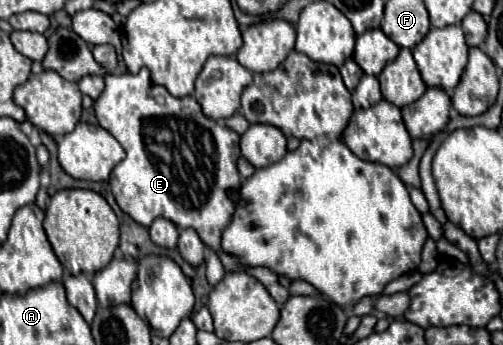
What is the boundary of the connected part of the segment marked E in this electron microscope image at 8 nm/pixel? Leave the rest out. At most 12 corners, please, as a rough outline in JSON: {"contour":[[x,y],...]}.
{"contour":[[139,74],[105,76],[111,172],[145,228],[193,228],[227,272],[289,298],[269,268],[219,248],[241,184],[237,132]]}

